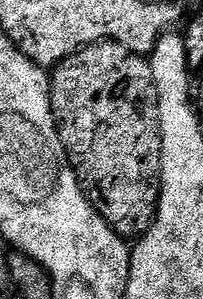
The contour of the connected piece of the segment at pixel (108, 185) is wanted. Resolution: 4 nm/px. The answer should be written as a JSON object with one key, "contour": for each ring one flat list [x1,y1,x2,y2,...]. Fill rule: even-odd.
{"contour":[[96,42,84,46,79,52,68,54,58,66,52,67,49,84,51,100,53,101,53,119,57,121,57,131,63,140,63,148,69,157,69,163,77,173,79,184,89,198,91,205,97,209,99,216,107,220,107,224,126,240,136,240,145,234,157,215,157,201,161,195,161,125,159,124,159,96,155,92,155,76,151,76,148,57,131,52,118,42]]}

